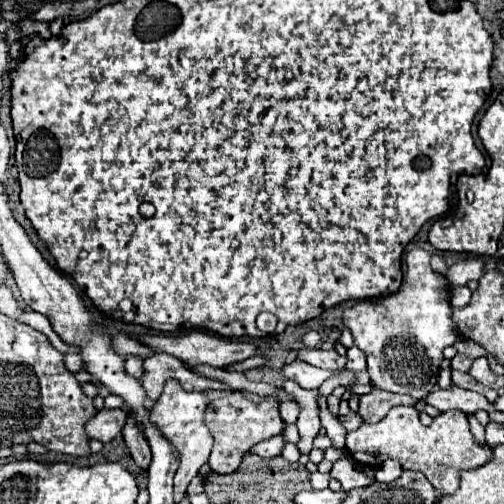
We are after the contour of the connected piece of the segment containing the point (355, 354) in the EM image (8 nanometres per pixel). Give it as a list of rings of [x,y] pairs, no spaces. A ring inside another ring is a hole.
[[[351,347],[351,349],[347,349],[347,367],[351,369],[351,371],[355,371],[355,373],[359,373],[359,371],[363,371],[365,369],[365,355],[363,355],[363,351],[359,349],[359,347]]]

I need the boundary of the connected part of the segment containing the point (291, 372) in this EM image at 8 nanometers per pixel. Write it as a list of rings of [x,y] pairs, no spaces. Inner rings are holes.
[[[293,361],[293,363],[283,367],[283,377],[297,381],[303,389],[319,389],[329,377],[337,377],[337,375],[347,373],[347,371],[349,371],[347,367],[331,371],[331,369],[319,369],[319,367],[307,365],[307,363]]]

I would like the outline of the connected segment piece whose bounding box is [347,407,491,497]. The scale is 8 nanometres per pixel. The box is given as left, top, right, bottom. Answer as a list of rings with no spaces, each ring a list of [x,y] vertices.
[[[393,407],[379,423],[361,423],[359,429],[347,433],[347,453],[355,463],[369,467],[377,467],[387,459],[397,459],[403,469],[425,473],[439,497],[453,495],[457,491],[461,471],[477,469],[491,459],[491,447],[481,447],[473,439],[463,411],[445,411],[425,427],[419,421],[415,407]]]

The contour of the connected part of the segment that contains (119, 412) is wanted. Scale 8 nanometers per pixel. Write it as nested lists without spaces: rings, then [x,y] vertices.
[[[101,409],[87,421],[85,431],[91,439],[109,443],[117,433],[121,433],[125,421],[127,413],[123,409]]]

